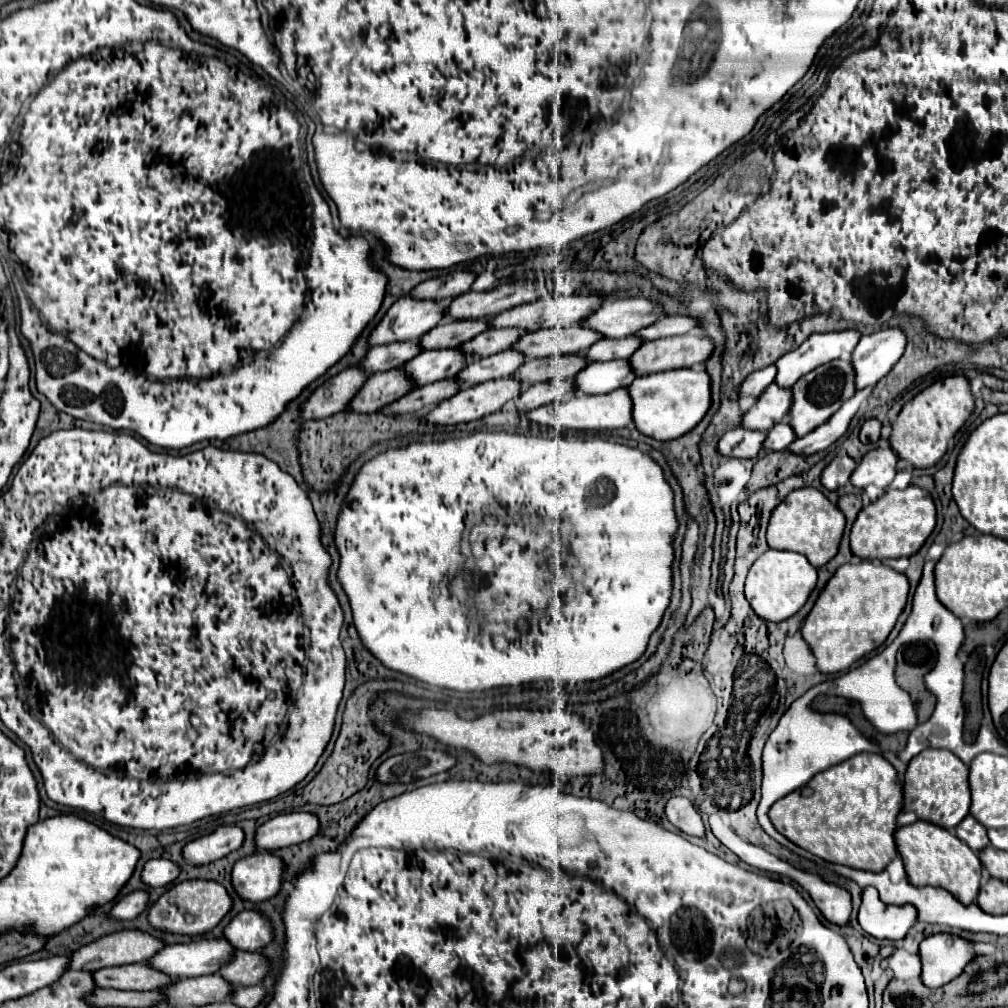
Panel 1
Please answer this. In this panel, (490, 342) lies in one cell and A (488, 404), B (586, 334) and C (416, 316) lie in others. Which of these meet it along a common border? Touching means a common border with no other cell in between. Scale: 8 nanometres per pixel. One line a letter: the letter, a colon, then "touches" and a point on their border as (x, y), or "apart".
A: apart
B: touches (518, 339)
C: apart

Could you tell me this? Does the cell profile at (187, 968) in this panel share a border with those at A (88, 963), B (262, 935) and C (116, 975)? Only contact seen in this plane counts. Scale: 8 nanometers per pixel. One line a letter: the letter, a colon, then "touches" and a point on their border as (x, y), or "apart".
A: touches (155, 953)
B: touches (229, 942)
C: touches (161, 971)

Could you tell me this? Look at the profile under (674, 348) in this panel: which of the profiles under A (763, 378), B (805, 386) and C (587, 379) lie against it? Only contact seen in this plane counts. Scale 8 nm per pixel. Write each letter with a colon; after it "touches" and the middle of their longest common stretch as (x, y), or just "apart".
A: apart
B: apart
C: touches (632, 368)

